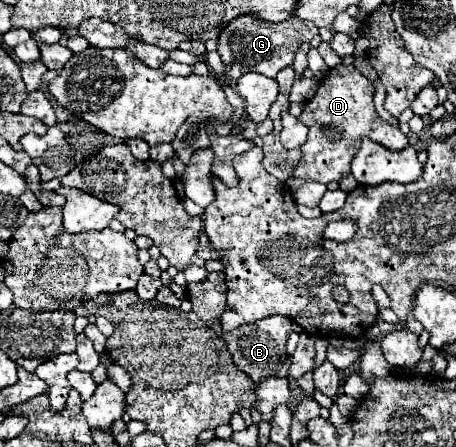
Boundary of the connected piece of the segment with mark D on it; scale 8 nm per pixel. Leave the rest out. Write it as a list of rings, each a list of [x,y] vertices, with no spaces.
[[[337,65],[333,69],[329,69],[329,75],[325,75],[319,83],[319,89],[317,93],[305,101],[303,105],[303,113],[301,113],[301,121],[309,127],[309,135],[307,135],[307,141],[301,145],[301,151],[303,151],[303,159],[299,161],[299,165],[295,167],[295,173],[293,177],[301,177],[305,181],[319,181],[319,183],[329,183],[329,181],[341,181],[343,177],[349,175],[349,167],[351,167],[351,159],[355,157],[357,149],[359,149],[359,141],[363,135],[369,135],[371,141],[387,147],[387,149],[393,149],[393,151],[399,151],[399,149],[405,149],[407,147],[407,137],[401,133],[399,127],[391,127],[389,123],[385,123],[377,111],[375,111],[375,105],[373,105],[373,83],[363,77],[353,65]]]

